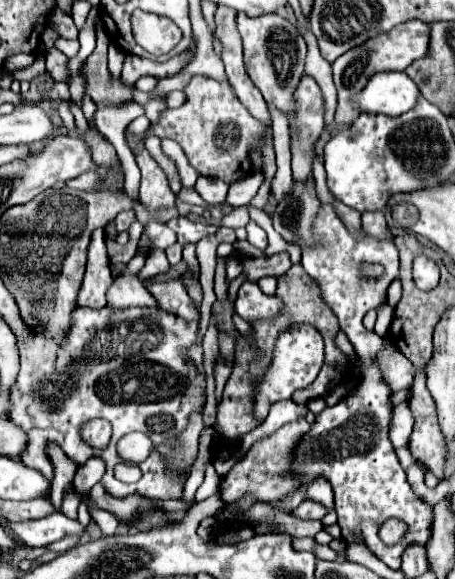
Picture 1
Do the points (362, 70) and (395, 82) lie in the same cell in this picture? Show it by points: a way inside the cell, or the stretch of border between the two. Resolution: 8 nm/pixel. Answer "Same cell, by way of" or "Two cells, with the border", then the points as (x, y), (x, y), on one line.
Two cells, with the border (361, 114), (361, 111), (356, 109), (353, 98), (362, 91), (375, 74), (381, 72), (405, 72)

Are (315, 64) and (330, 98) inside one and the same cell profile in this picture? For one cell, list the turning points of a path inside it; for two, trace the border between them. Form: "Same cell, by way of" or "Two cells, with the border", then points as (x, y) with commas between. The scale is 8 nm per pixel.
Same cell, by way of (324, 81)

